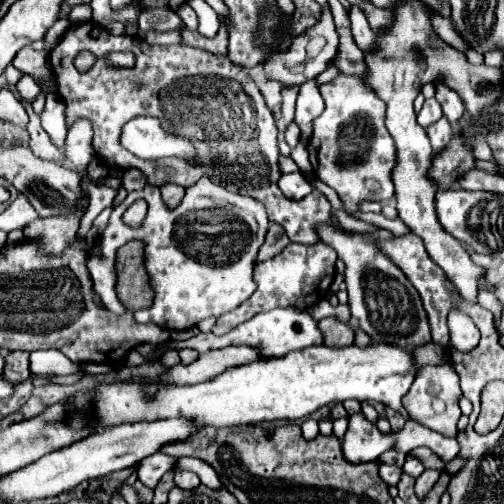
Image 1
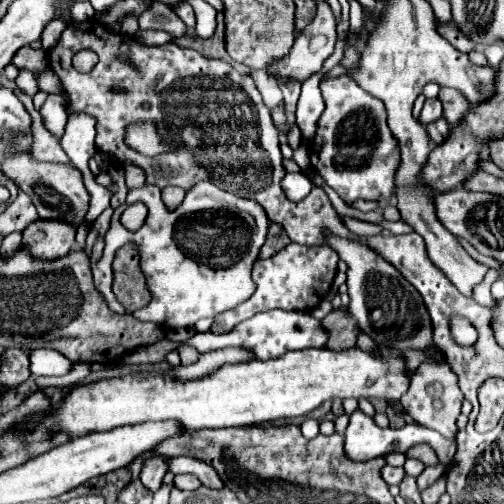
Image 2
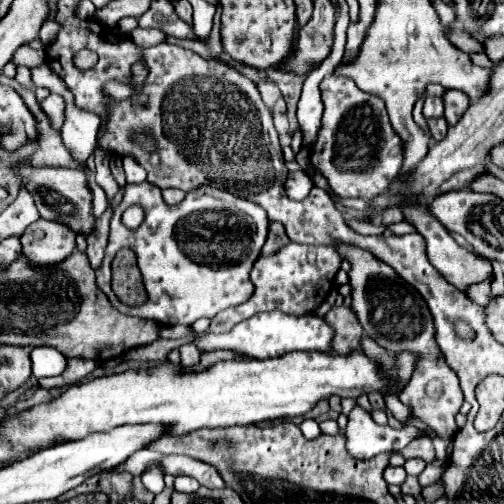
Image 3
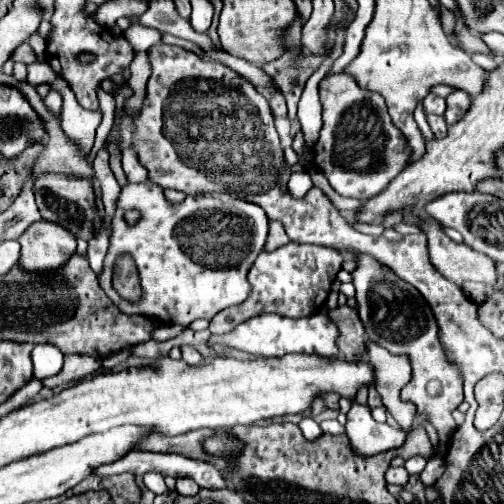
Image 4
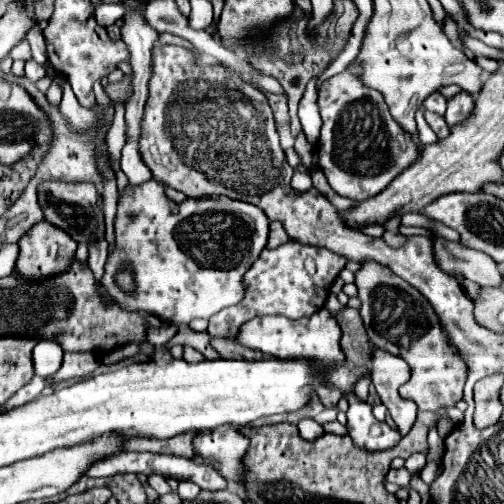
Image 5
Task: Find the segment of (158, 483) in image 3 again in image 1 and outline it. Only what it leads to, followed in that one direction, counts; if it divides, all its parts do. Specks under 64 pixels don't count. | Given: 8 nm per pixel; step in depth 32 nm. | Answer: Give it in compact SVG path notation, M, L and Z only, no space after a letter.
M156 452L156 456L148 456L148 460L142 460L140 462L140 468L138 468L138 480L142 482L142 484L146 484L148 488L156 488L158 486L158 482L160 482L160 478L168 472L168 470L172 470L172 462L174 462L176 458L174 456L166 456L166 454L162 454L162 452Z

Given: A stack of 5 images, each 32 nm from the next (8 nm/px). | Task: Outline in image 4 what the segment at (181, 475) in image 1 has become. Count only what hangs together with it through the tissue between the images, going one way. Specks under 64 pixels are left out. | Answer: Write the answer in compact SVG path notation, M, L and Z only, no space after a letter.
M178 478L176 480L176 492L180 496L196 496L198 490L200 490L200 486L190 478Z

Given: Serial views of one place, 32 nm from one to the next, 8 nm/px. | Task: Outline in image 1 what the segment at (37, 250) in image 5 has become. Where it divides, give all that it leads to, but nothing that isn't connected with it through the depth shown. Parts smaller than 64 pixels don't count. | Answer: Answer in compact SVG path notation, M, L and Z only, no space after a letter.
M88 198L82 200L84 208L78 208L72 216L52 216L36 218L24 228L24 240L36 242L44 254L60 254L76 242L76 232L80 218L88 206Z

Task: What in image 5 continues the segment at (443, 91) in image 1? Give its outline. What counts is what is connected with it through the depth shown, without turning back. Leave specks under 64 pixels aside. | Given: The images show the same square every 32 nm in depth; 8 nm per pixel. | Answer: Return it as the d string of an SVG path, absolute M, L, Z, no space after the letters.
M460 92L454 98L450 98L448 110L446 110L448 126L460 124L460 120L464 120L464 116L468 116L468 112L472 112L472 104L474 104L474 98L468 92Z

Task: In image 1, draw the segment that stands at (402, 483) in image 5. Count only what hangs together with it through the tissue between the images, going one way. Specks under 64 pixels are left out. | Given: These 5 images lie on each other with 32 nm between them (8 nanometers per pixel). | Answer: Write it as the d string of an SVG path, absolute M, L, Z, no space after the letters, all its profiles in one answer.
M382 464L378 472L380 472L380 478L382 478L386 484L390 484L390 486L396 486L396 484L400 482L400 476L402 476L402 468L390 466L390 464Z

